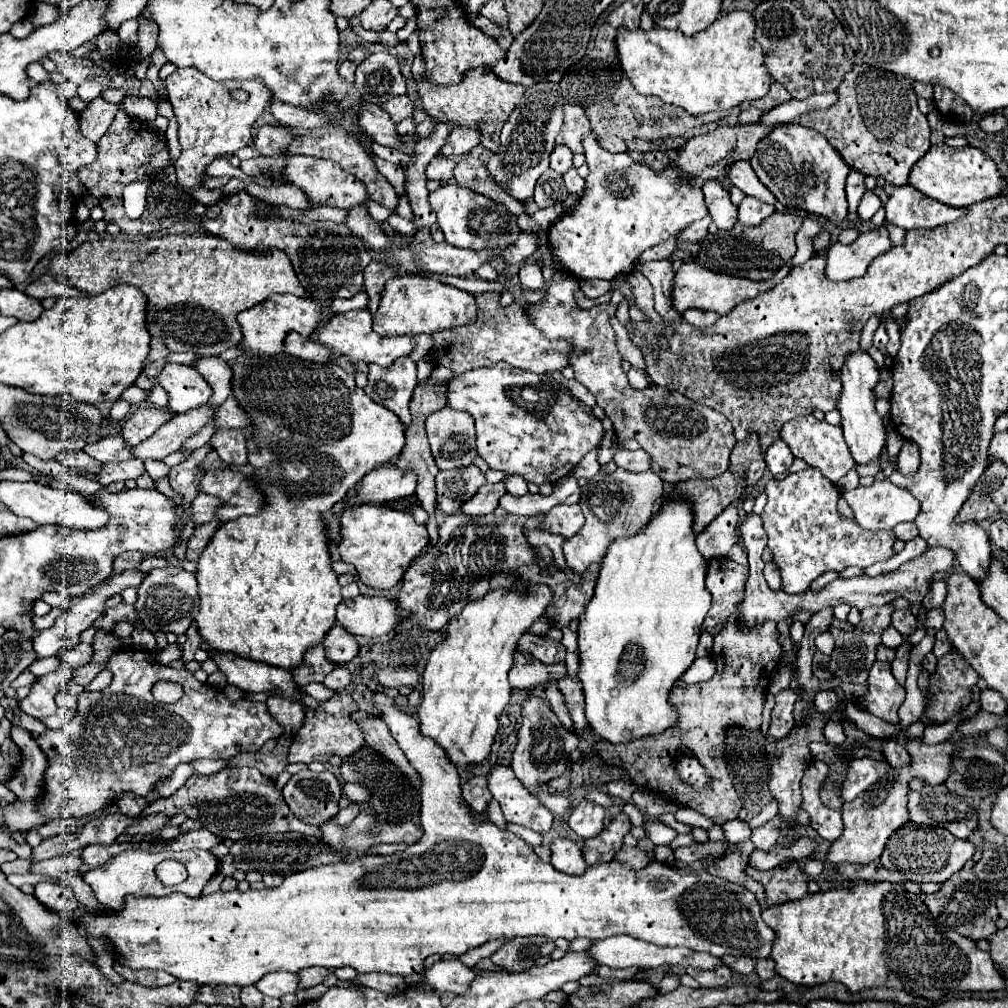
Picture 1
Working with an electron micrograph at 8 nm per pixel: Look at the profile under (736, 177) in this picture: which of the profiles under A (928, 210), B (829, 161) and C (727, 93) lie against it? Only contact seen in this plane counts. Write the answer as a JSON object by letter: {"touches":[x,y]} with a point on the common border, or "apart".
{"A":"apart","B":{"touches":[761,181]},"C":"apart"}

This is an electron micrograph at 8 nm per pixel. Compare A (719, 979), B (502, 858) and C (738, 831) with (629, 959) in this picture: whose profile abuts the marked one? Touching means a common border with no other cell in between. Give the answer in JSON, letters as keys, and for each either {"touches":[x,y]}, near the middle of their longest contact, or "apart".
{"A":{"touches":[705,969]},"B":{"touches":[659,944]},"C":"apart"}

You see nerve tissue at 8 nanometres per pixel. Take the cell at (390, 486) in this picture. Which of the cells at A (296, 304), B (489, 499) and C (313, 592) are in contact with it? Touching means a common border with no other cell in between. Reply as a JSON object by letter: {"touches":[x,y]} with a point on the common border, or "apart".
{"A":"apart","B":"apart","C":{"touches":[374,468]}}

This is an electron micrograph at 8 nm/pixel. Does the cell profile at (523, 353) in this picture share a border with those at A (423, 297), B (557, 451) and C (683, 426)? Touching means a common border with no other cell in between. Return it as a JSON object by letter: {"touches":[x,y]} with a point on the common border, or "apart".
{"A":{"touches":[462,325]},"B":{"touches":[506,363]},"C":{"touches":[550,338]}}

